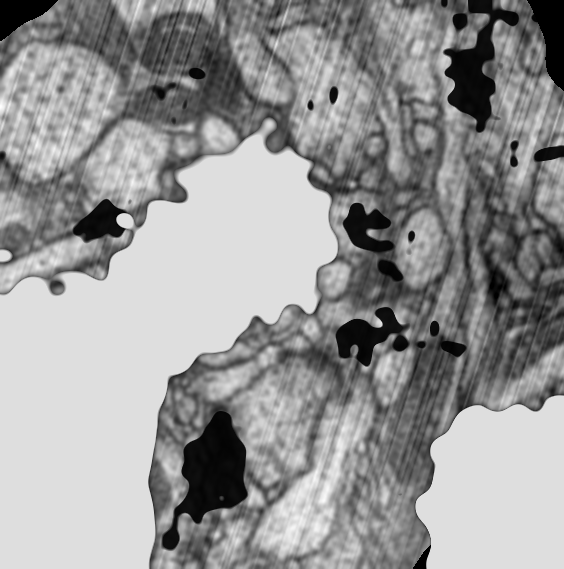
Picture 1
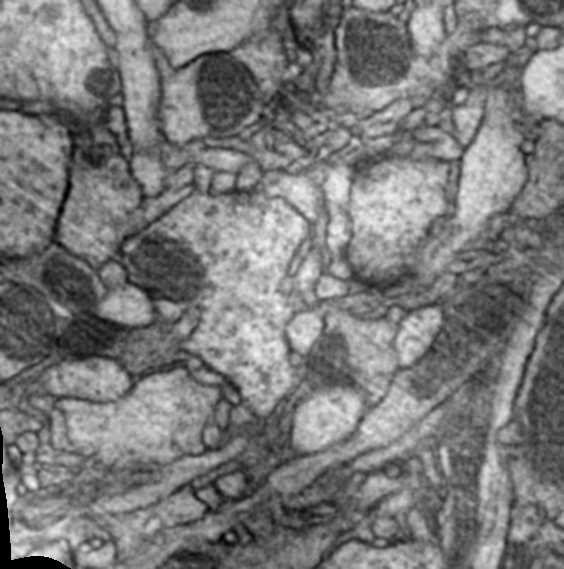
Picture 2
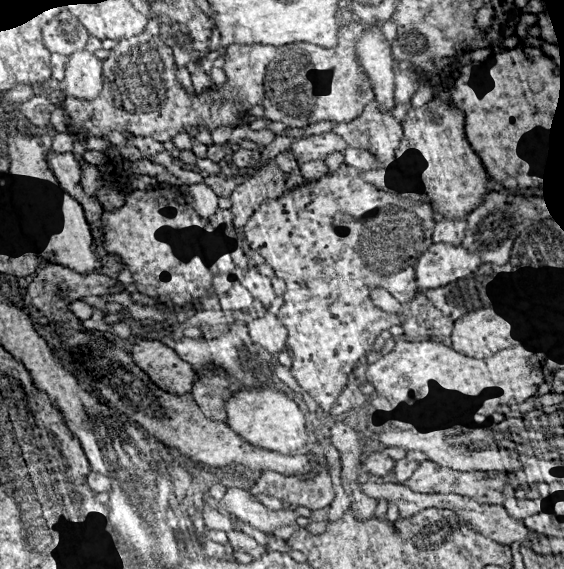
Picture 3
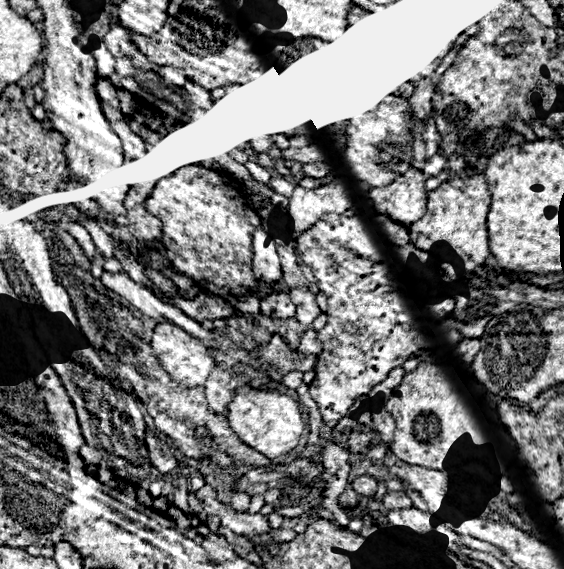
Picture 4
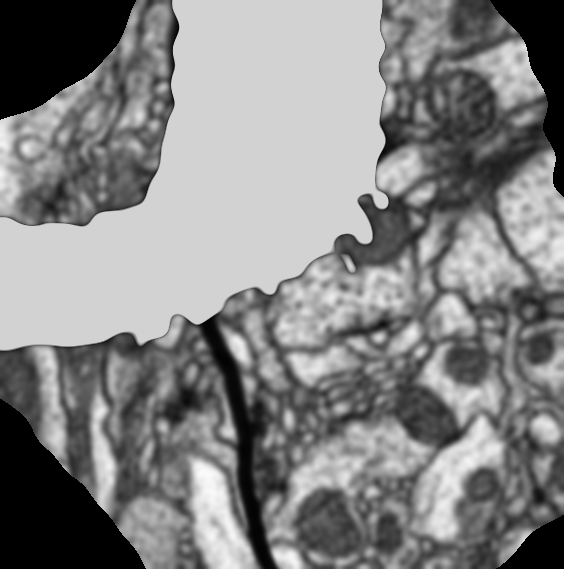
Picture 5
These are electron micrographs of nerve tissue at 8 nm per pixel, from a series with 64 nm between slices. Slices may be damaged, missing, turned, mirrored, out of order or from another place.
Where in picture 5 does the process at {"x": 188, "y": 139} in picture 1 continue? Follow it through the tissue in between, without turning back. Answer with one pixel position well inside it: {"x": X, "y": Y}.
{"x": 419, "y": 197}

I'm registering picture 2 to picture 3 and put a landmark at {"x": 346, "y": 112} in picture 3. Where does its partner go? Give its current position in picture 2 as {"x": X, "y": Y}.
{"x": 179, "y": 132}

